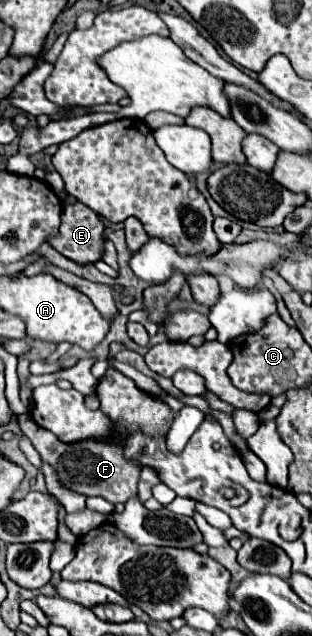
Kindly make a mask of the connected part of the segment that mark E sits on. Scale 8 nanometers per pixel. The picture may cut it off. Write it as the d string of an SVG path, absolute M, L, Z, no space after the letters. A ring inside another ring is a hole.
M83 203L65 205L61 215L61 235L51 237L49 243L65 257L77 263L95 263L103 253L103 223Z

